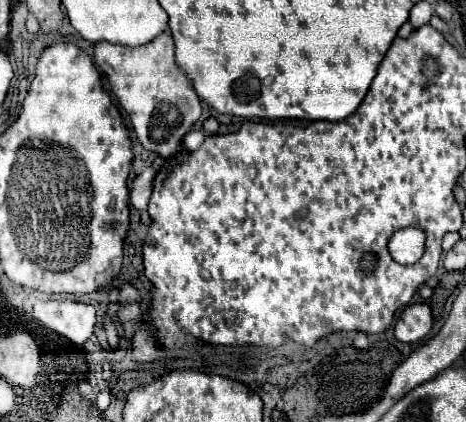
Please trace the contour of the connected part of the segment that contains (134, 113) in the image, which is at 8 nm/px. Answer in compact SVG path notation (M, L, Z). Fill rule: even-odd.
M165 31L141 47L123 47L101 41L95 45L93 61L105 73L119 105L129 113L141 145L165 159L175 155L189 127L201 117L201 101L175 65L171 33Z

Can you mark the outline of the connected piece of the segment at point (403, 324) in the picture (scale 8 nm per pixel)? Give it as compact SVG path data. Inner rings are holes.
M413 303L401 311L395 323L395 337L403 343L417 343L431 331L431 325L433 325L433 317L429 305Z

